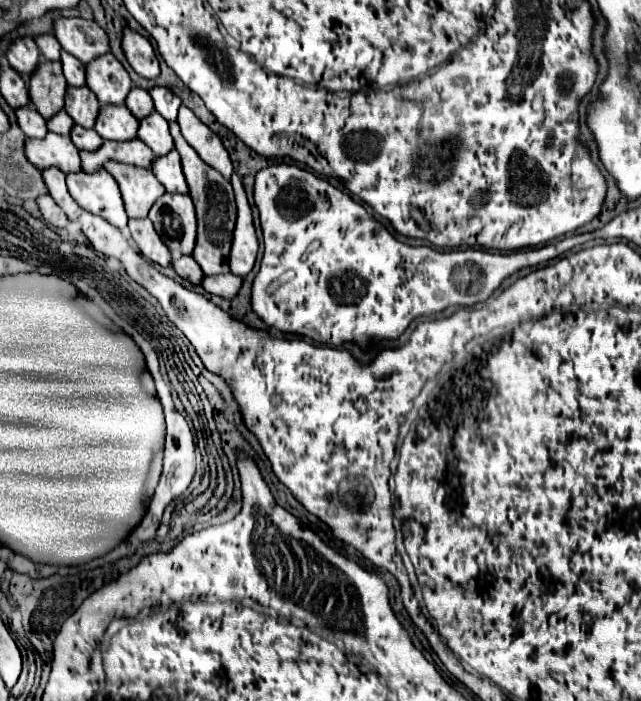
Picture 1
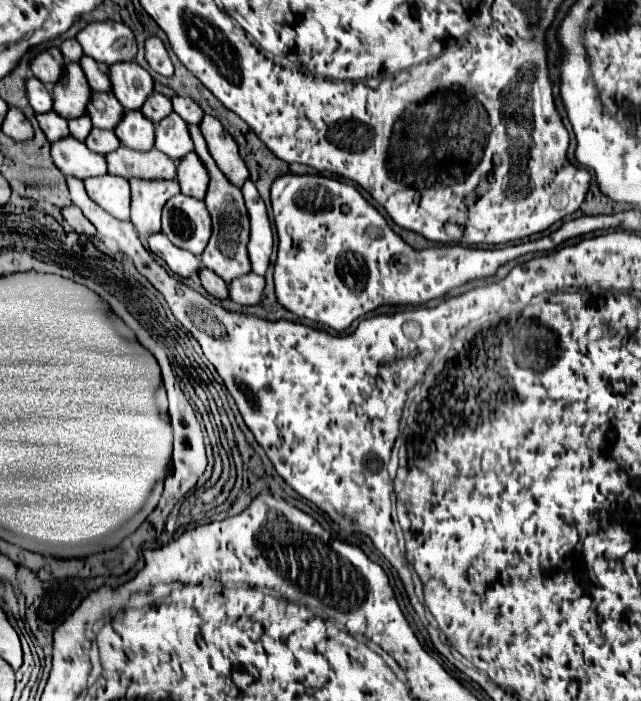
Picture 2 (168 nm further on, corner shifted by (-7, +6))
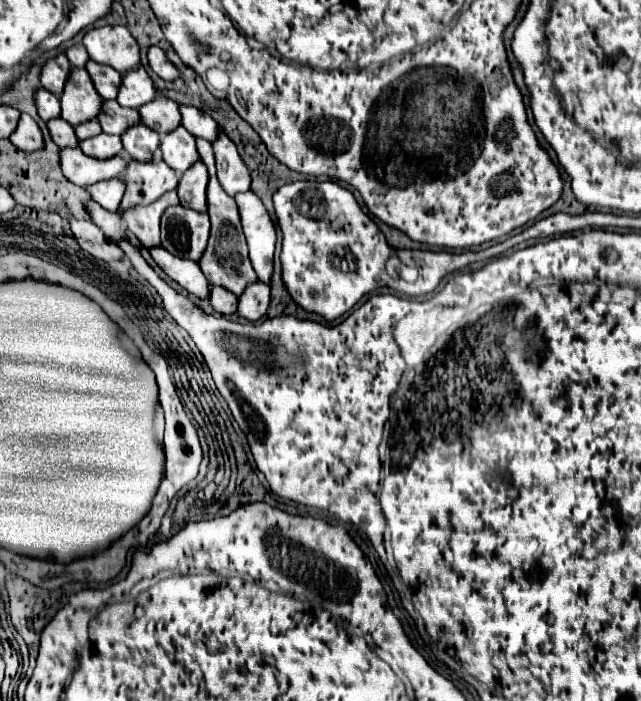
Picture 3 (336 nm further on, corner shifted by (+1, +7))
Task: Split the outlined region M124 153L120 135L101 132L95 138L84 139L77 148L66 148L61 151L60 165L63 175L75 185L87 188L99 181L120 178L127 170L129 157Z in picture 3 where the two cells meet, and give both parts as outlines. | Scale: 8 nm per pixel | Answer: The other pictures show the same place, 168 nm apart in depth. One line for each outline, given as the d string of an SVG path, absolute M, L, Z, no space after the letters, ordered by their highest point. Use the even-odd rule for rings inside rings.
M103 132L95 138L84 139L80 142L79 148L83 154L95 159L110 159L124 153L121 136Z
M79 146L63 149L60 154L63 175L71 183L84 188L99 181L120 178L127 170L128 160L125 154L110 159L95 159L83 154Z

